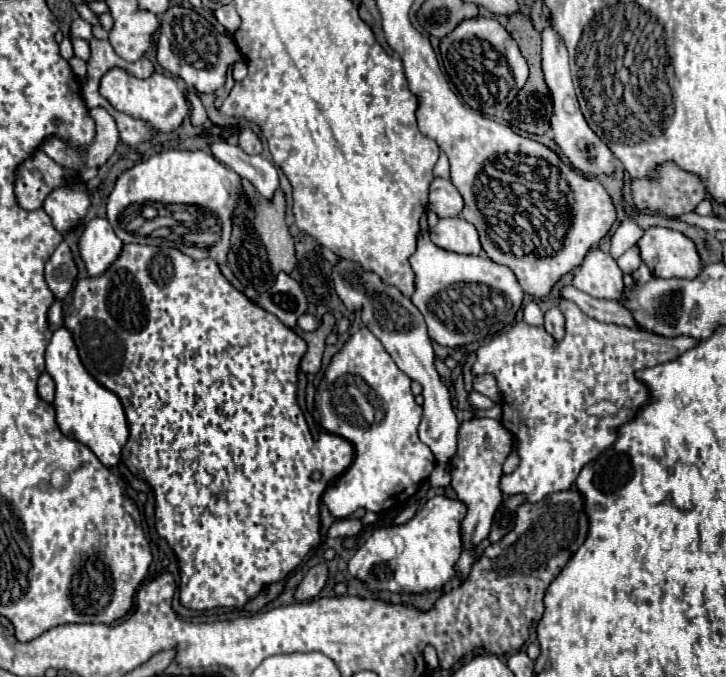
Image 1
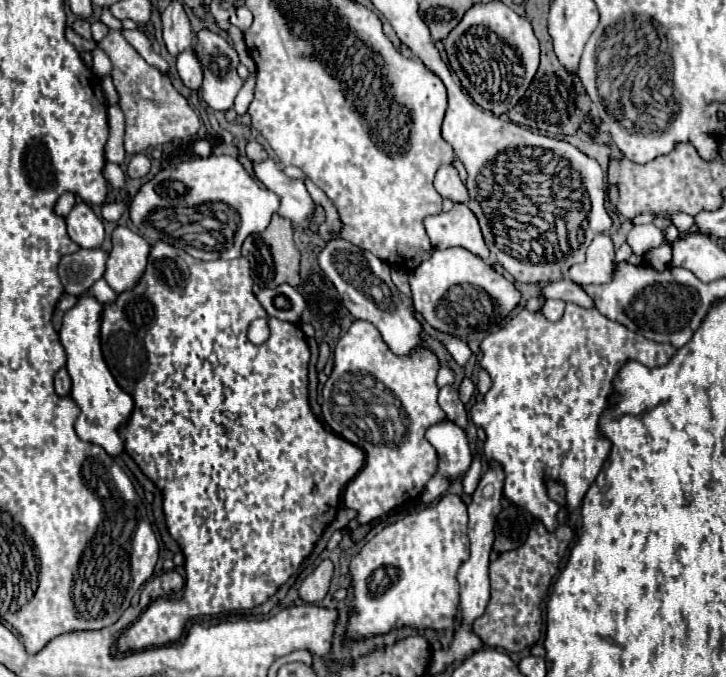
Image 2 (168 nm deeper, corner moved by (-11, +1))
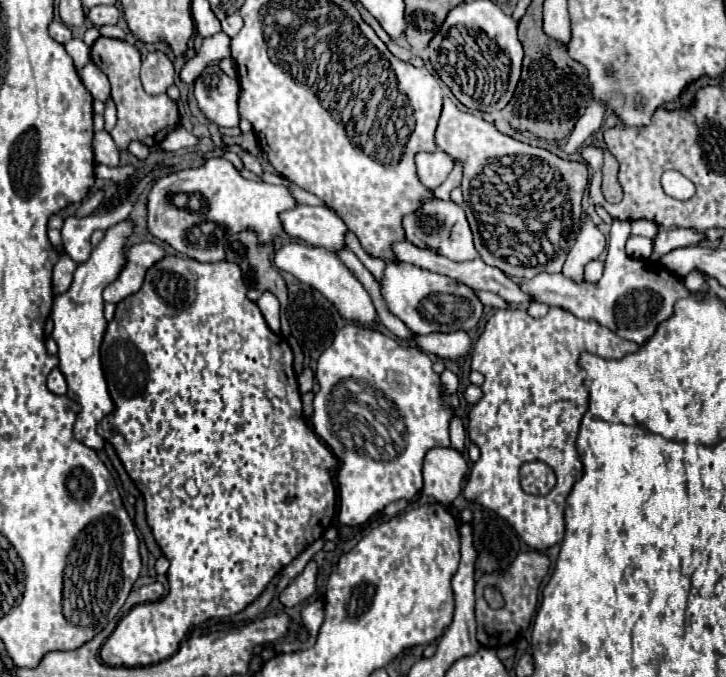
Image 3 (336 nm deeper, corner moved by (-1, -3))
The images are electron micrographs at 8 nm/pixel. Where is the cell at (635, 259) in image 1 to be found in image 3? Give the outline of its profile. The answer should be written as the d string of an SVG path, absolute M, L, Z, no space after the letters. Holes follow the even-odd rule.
M635 220L635 222L631 222L631 236L653 238L655 234L657 234L657 224L653 224L649 220Z

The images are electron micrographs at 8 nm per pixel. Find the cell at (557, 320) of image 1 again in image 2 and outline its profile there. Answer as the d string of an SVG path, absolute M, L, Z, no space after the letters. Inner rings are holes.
M551 300L551 302L545 302L543 304L543 316L551 322L557 322L563 318L563 312L565 312L565 304L561 300Z

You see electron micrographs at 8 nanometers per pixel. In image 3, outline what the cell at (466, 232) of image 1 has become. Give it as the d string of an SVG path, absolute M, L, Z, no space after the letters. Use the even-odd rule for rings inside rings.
M431 198L431 200L425 201L419 212L413 212L413 214L407 214L403 216L403 230L405 230L405 240L419 246L419 248L427 248L431 252L437 252L437 254L443 254L455 262L465 262L465 260L473 260L477 258L477 250L473 246L473 234L471 234L471 228L467 224L467 218L465 218L465 212L461 206L457 206L455 202L451 200L439 200L439 198ZM419 214L429 214L429 216L435 216L439 218L439 226L427 234L423 232L423 228L417 224L417 218Z

